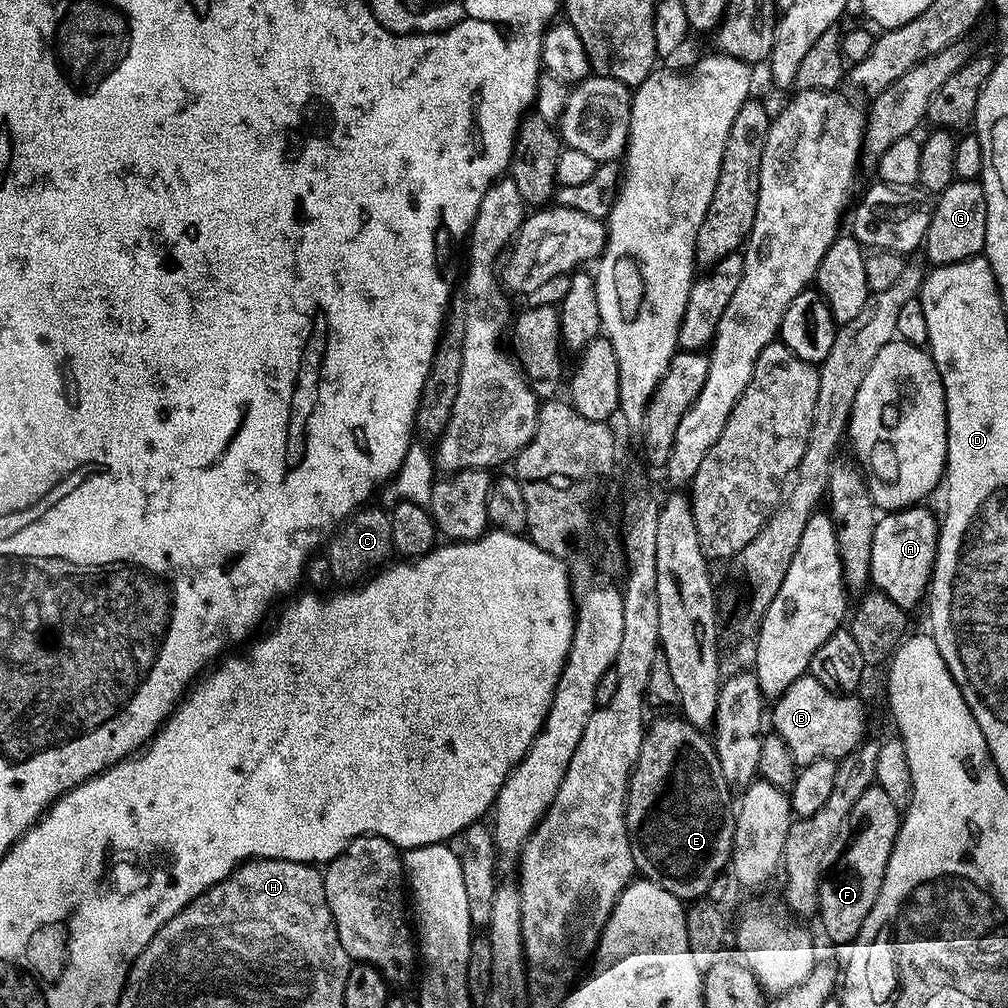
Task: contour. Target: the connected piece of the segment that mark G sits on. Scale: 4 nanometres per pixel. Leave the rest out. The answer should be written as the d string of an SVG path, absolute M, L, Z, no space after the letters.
M953 180L934 200L932 221L924 235L922 252L928 255L927 263L932 266L957 264L971 256L983 253L986 242L986 194L980 180Z

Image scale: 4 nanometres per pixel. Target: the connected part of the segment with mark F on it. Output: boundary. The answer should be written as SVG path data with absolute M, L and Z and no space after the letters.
M875 786L864 791L862 798L858 798L858 802L852 807L850 820L854 831L851 833L848 847L844 850L842 862L837 863L821 879L818 890L820 924L834 943L851 945L862 930L862 922L866 922L882 890L886 866L890 862L894 842L900 833L901 819L901 809L896 808L894 802L890 802L890 797Z

